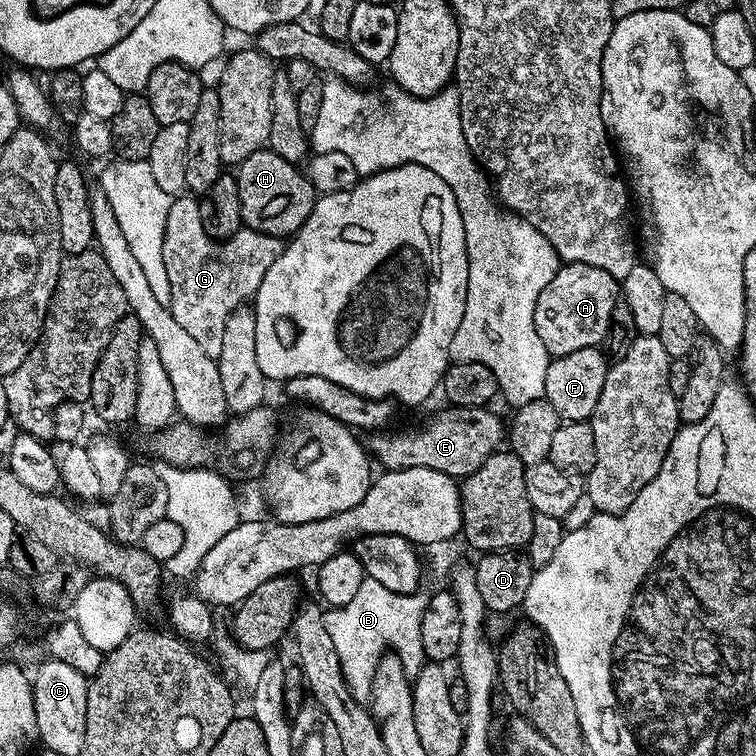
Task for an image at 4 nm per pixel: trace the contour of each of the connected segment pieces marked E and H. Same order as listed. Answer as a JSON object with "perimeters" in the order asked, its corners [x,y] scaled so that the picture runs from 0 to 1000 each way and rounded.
{"perimeters":[[[[602,537],[589,538],[589,545],[571,550],[557,566],[534,566],[530,571],[513,571],[503,569],[496,573],[492,583],[485,583],[484,593],[488,599],[504,614],[503,619],[512,623],[537,622],[538,618],[567,618],[569,622],[583,623],[585,627],[599,632],[620,630],[638,611],[652,598],[663,591],[669,577],[668,557],[661,557],[653,546],[646,545],[644,538],[638,540],[606,540]]],[[[353,196],[337,200],[336,204],[321,212],[312,225],[315,257],[319,263],[321,298],[339,307],[381,315],[406,295],[414,272],[418,269],[419,255],[403,229],[390,217],[381,216],[376,209],[362,204]]]]}

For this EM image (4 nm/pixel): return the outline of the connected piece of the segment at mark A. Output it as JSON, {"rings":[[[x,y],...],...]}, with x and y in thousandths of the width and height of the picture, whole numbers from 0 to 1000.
{"rings":[[[746,349],[739,354],[706,405],[706,431],[726,472],[759,468],[759,463],[798,456],[807,415],[821,386],[817,372],[802,362],[802,357],[791,357],[791,352]]]}

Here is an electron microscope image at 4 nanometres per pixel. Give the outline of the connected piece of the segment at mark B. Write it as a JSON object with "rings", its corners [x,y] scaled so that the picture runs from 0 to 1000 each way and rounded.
{"rings":[[[487,767],[474,775],[474,786],[468,786],[463,796],[438,806],[430,813],[429,827],[437,836],[455,899],[468,925],[481,929],[491,922],[492,898],[509,858],[528,868],[541,897],[549,896],[563,877],[558,854],[558,812],[566,800],[566,788],[558,784],[552,780],[542,788],[533,788],[521,780],[511,780],[505,770]]]}

